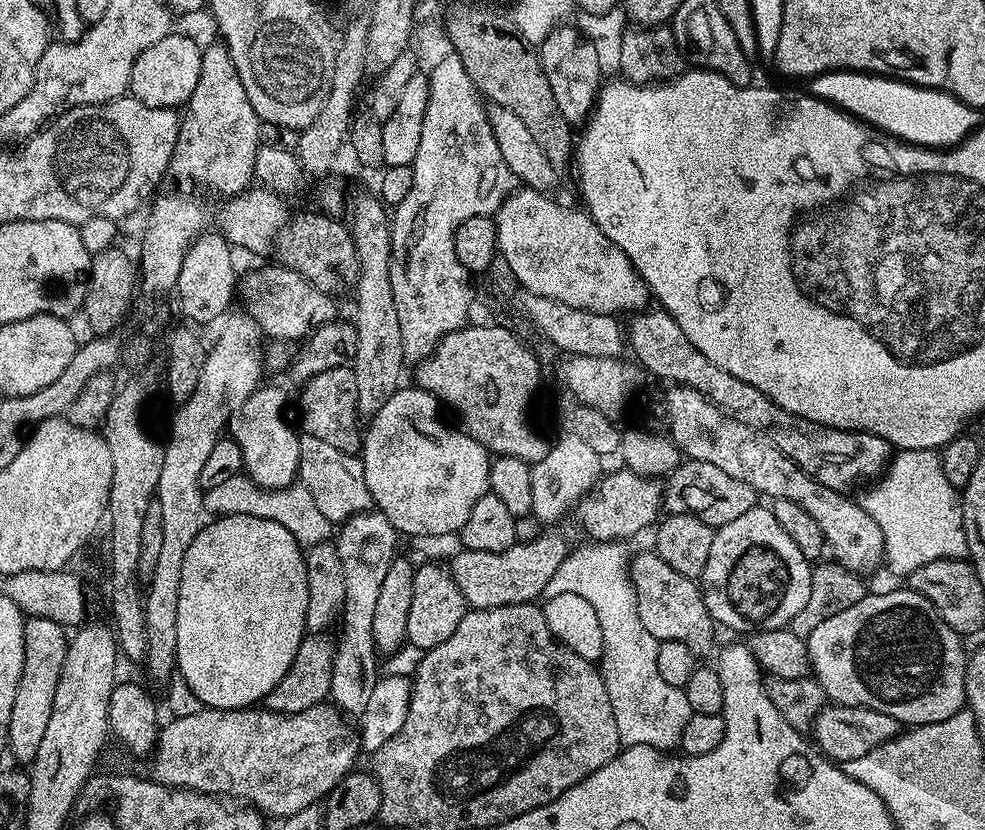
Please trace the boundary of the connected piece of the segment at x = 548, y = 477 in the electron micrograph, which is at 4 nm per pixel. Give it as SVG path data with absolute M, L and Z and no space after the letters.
M569 435L568 440L561 444L553 443L548 449L546 458L542 458L537 464L532 465L532 481L534 482L534 506L532 515L540 521L556 520L573 511L580 499L587 496L596 487L596 481L602 475L602 457L594 454L582 438Z

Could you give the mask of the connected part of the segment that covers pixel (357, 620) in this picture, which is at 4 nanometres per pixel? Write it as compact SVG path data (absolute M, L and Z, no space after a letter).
M378 510L359 512L350 517L339 525L334 536L338 558L342 558L342 570L346 574L346 598L338 626L341 628L340 640L335 643L330 700L341 713L352 718L359 717L360 712L366 710L366 702L378 679L378 653L374 646L373 629L374 606L378 603L378 593L386 579L386 570L390 570L390 562L398 556L396 539L396 527L392 525L390 518L386 518Z

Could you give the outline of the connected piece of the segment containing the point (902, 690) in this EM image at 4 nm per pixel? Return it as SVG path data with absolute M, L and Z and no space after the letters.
M909 586L896 588L893 592L876 592L873 596L872 593L865 594L862 602L854 602L854 606L850 606L850 610L842 610L842 614L834 614L834 618L826 618L826 622L818 625L806 638L811 675L822 686L825 697L833 705L845 704L870 710L882 710L882 714L890 714L890 718L900 721L901 725L904 726L946 722L946 718L958 714L965 707L966 670L969 653L966 649L964 650L963 642L965 641L962 636L940 617L938 610L931 604L930 600Z

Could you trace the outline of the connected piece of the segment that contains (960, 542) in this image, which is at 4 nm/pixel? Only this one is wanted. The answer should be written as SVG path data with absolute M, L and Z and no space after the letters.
M897 451L878 482L869 488L862 505L882 530L884 558L890 571L904 578L935 559L967 553L960 496L943 473L939 451Z

